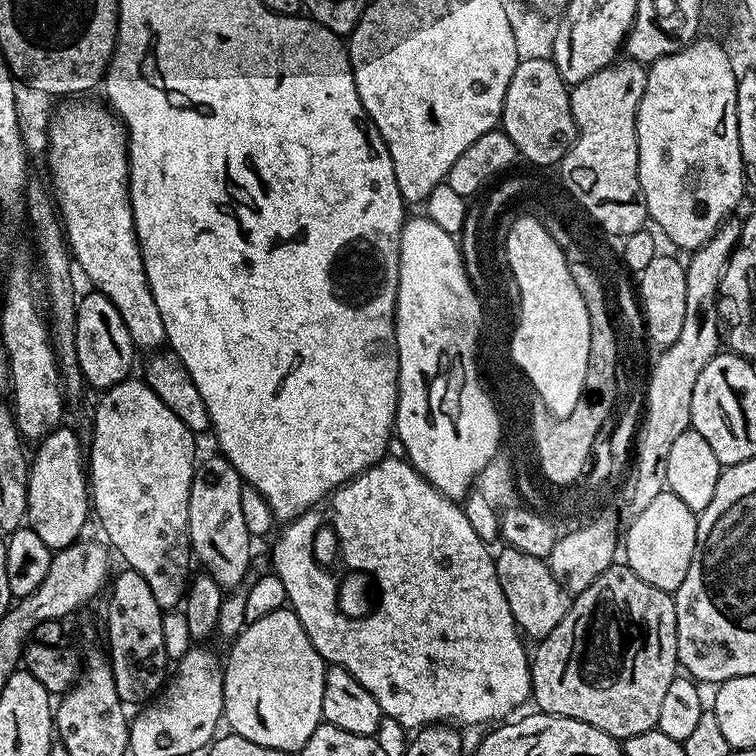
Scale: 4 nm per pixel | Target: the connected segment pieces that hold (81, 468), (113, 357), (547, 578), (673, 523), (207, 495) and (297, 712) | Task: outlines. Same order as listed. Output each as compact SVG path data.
M61 426L56 428L52 432L49 432L43 440L39 441L37 448L31 453L30 463L28 465L28 515L26 517L27 527L34 530L34 534L38 534L38 538L42 538L42 542L46 542L46 546L53 550L59 550L62 548L68 548L71 544L76 543L77 540L81 539L82 533L80 532L84 528L84 523L87 522L88 516L90 518L90 489L89 489L89 473L86 471L86 452L83 448L80 449L80 440L76 437L76 432L72 428L67 426Z
M88 290L76 301L76 344L78 366L89 389L105 390L133 375L134 345L130 330L126 330L126 322L122 322L118 306L98 291Z
M504 546L501 549L501 552L497 551L494 556L496 573L498 574L498 582L502 586L502 594L506 594L506 602L510 602L510 614L514 614L517 629L525 637L543 638L548 636L550 630L554 630L554 626L558 626L558 622L562 622L562 618L568 612L569 593L565 592L564 585L554 578L554 574L545 561L534 558L530 554L522 554L522 550L517 548Z
M664 491L642 510L642 514L632 516L632 525L628 528L628 533L622 536L622 556L630 570L642 578L642 582L650 582L650 586L658 586L658 590L675 593L678 586L682 586L682 578L686 578L686 570L690 570L690 562L694 558L696 549L696 521L697 513L682 502L682 498L675 496L673 492Z
M213 454L209 460L203 460L195 465L193 482L190 486L188 536L191 555L204 563L203 571L212 576L214 582L220 584L222 589L239 589L245 583L244 575L252 564L252 544L254 544L254 538L246 530L246 522L242 519L242 490L245 485L240 479L238 470L234 470L232 463L224 456Z
M285 606L274 610L274 614L266 614L266 618L251 621L231 641L232 649L228 652L228 660L223 665L224 672L224 710L223 719L235 735L250 738L250 742L258 742L258 746L266 746L274 750L282 750L285 754L299 753L306 746L310 734L322 722L322 690L326 662L314 650L310 638L306 638L306 630L302 630L302 622L292 613L291 607Z

